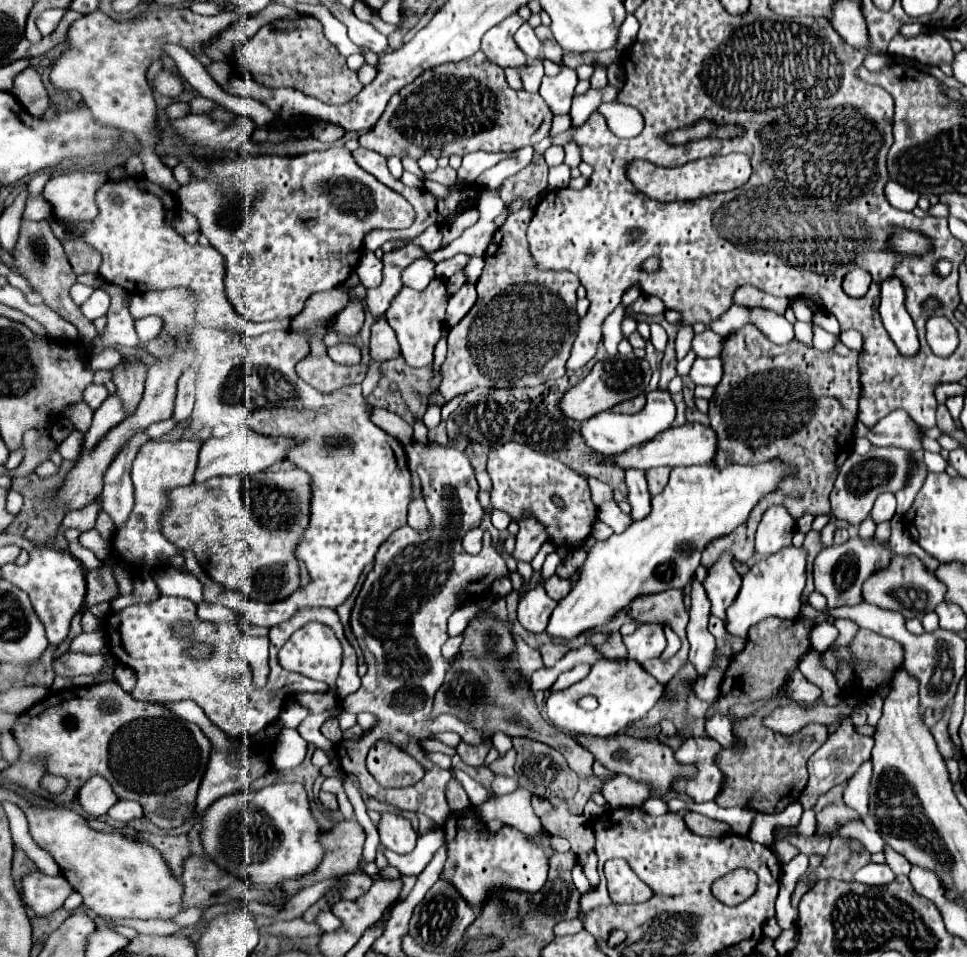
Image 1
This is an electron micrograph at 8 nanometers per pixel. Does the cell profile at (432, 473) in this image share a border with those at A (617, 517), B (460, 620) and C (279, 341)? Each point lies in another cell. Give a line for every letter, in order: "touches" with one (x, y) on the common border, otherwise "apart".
A: apart
B: touches (446, 623)
C: touches (385, 540)

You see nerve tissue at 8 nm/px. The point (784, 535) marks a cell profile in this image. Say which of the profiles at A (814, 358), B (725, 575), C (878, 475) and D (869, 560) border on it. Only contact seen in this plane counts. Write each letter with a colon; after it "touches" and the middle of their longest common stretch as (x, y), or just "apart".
A: touches (769, 507)
B: apart
C: apart
D: apart

